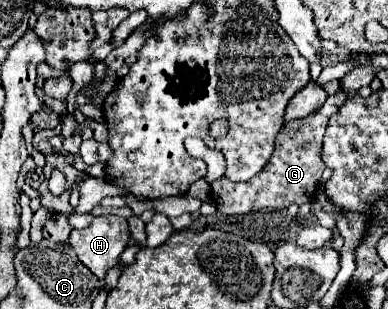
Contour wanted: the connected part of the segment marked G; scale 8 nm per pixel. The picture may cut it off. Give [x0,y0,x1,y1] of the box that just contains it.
[210,91,346,215]

